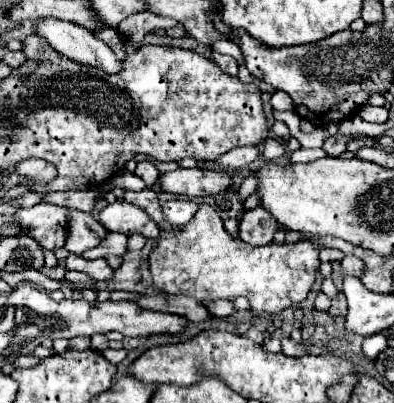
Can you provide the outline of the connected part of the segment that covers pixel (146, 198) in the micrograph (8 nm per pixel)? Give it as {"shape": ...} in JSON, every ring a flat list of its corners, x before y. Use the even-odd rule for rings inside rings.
{"shape":[[143,190,143,192,125,192,123,196,125,202,145,210,159,226,165,224,163,216,161,216,161,206,159,206,159,200,157,200,157,194,153,190]]}

